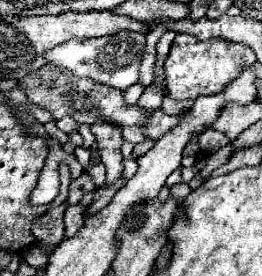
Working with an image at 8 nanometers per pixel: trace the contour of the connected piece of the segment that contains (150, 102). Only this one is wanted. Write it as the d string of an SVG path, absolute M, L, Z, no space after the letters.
M154 68L154 82L144 90L144 94L140 96L140 100L138 100L138 106L142 106L142 108L146 108L146 110L156 110L156 108L160 108L162 104L160 104L160 94L164 94L162 90L162 86L160 86L160 82L158 82L158 72L156 72L156 68Z

